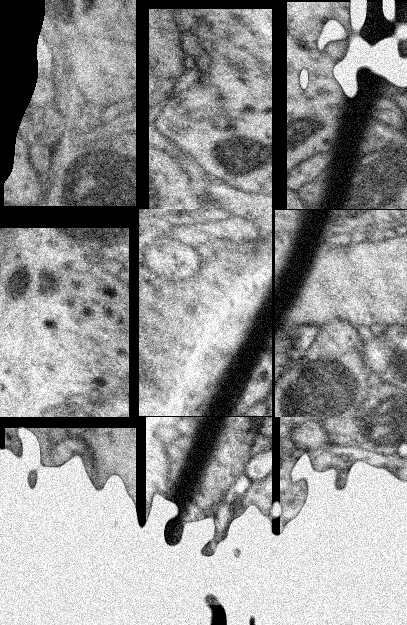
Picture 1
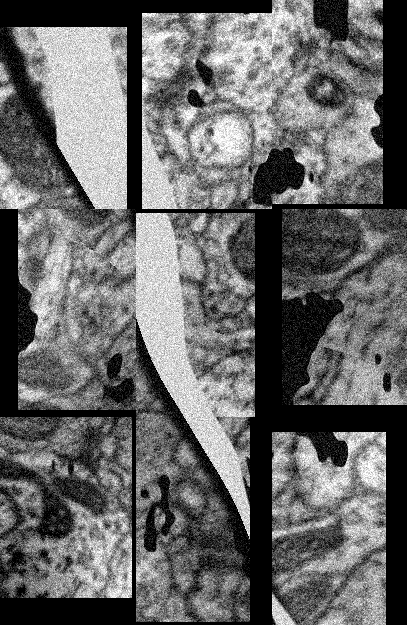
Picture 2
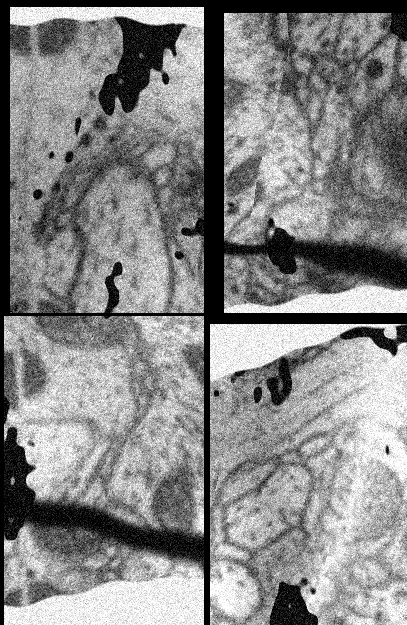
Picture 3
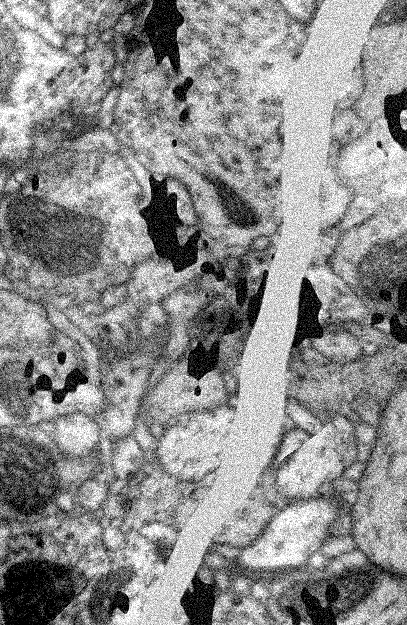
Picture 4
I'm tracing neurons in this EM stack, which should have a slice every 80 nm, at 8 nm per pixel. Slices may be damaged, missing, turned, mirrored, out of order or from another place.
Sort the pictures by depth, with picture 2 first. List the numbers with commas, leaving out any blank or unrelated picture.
2, 4, 1, 3

